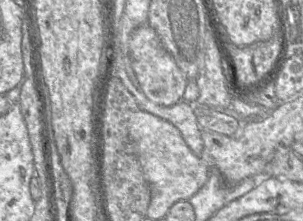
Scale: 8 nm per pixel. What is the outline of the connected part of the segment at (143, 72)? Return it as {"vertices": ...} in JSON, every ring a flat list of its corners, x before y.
{"vertices":[[148,25,136,28,129,43,131,67,140,84,140,90,152,102,161,106,173,106,183,100,188,79,162,46,156,32]]}

